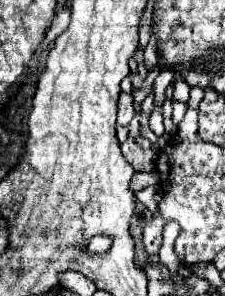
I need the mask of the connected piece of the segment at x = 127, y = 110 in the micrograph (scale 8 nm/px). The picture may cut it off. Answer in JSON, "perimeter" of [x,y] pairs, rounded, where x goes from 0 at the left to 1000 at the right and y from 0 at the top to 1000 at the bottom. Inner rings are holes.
{"perimeter":[[[538,311],[529,324],[529,392],[520,392],[520,419],[564,426],[582,412],[582,399],[600,392],[600,365],[591,365],[591,324]]]}

